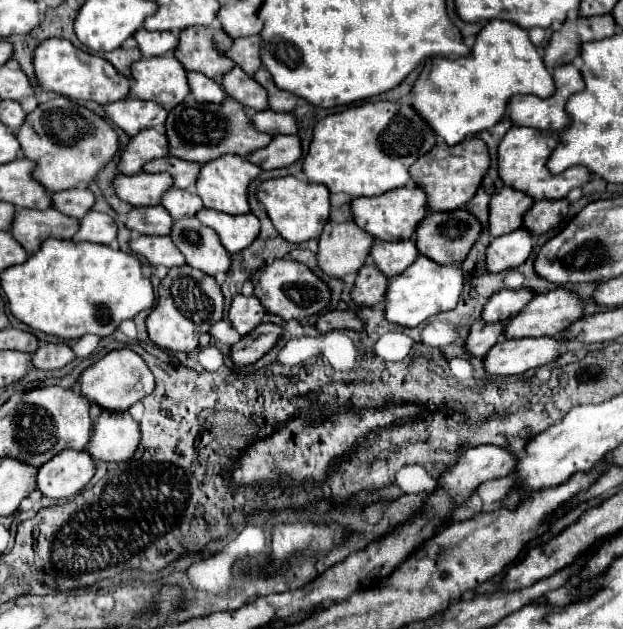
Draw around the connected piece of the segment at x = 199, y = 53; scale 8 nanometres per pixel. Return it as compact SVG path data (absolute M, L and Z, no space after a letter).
M186 28L180 32L180 44L176 48L176 58L184 64L186 70L196 70L206 74L208 78L220 80L226 72L234 68L234 62L222 54L222 50L216 46L214 34L224 34L220 28Z

